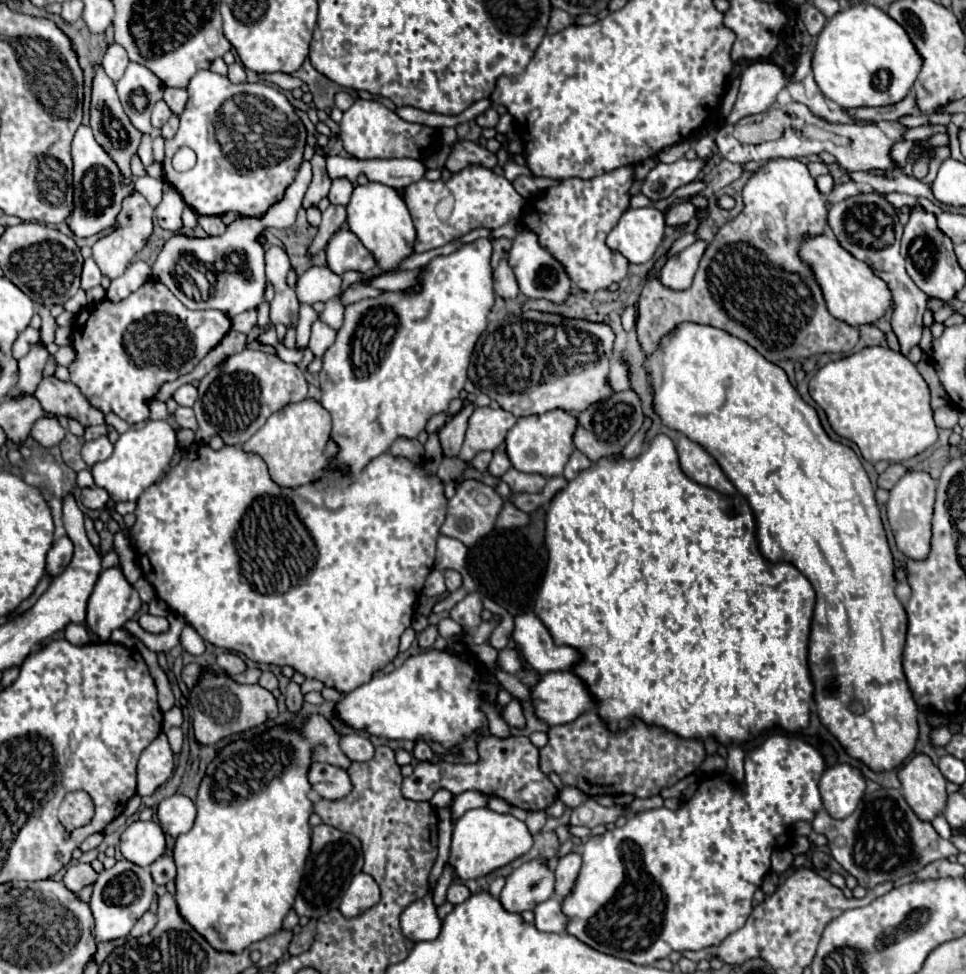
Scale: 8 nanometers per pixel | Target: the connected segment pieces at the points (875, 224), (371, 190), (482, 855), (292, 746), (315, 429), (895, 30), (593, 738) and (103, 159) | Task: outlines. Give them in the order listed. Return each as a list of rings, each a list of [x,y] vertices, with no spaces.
[[[876,192],[872,194],[858,194],[846,198],[828,210],[828,224],[836,234],[838,242],[844,250],[848,250],[854,258],[866,262],[892,290],[894,312],[892,312],[892,330],[898,336],[900,352],[908,356],[908,352],[918,346],[922,338],[922,314],[926,312],[926,302],[930,300],[908,276],[904,270],[904,260],[900,256],[900,238],[902,238],[902,224],[892,204],[888,204]]]
[[[368,182],[366,186],[356,186],[346,210],[348,210],[350,232],[354,232],[358,240],[364,244],[364,248],[374,256],[376,268],[380,272],[398,270],[398,266],[414,254],[416,228],[412,224],[404,200],[398,196],[394,188],[386,188],[382,184],[372,182]]]
[[[476,808],[468,810],[454,824],[448,866],[452,866],[454,876],[460,880],[480,878],[510,864],[512,860],[526,854],[530,848],[532,848],[532,836],[528,834],[524,822],[520,822],[510,814],[498,814],[490,808]]]
[[[312,716],[306,726],[302,730],[288,730],[286,726],[276,726],[276,728],[268,728],[264,732],[256,732],[256,736],[252,740],[236,740],[228,746],[224,746],[218,756],[210,762],[208,770],[206,770],[206,776],[200,784],[200,790],[198,790],[198,798],[196,798],[196,808],[198,808],[198,816],[196,816],[196,822],[192,826],[190,832],[182,834],[176,838],[176,846],[174,846],[174,862],[178,866],[178,874],[176,874],[176,904],[178,904],[178,910],[180,910],[180,916],[200,934],[202,930],[208,926],[216,932],[218,936],[218,930],[234,930],[234,954],[242,952],[244,948],[248,948],[250,944],[258,942],[258,940],[264,940],[266,936],[272,936],[276,934],[280,928],[282,928],[282,920],[286,918],[286,914],[290,912],[292,904],[294,904],[294,898],[298,894],[298,886],[300,886],[300,880],[302,880],[302,872],[304,872],[304,862],[306,862],[306,856],[308,856],[308,848],[310,848],[310,824],[308,824],[308,816],[312,812],[312,802],[306,798],[306,794],[310,792],[310,782],[306,778],[308,774],[308,768],[310,768],[310,762],[312,762],[312,756],[316,754],[316,758],[320,762],[330,762],[334,766],[340,766],[340,768],[348,768],[350,766],[350,760],[346,758],[346,754],[338,748],[338,734],[334,732],[334,728],[328,724],[328,720],[324,720],[322,716]]]
[[[306,398],[304,402],[288,404],[274,412],[266,424],[242,444],[242,450],[260,456],[266,462],[272,482],[282,488],[298,488],[310,484],[314,476],[320,476],[338,448],[330,440],[330,414],[316,400]]]
[[[860,2],[828,20],[816,38],[812,70],[822,94],[840,108],[888,106],[902,100],[922,66],[906,30],[874,4]]]
[[[590,710],[570,724],[550,726],[548,744],[540,748],[540,770],[546,776],[558,774],[564,786],[578,788],[586,796],[632,794],[634,798],[650,798],[696,772],[704,758],[700,740],[684,740],[642,720],[634,720],[630,728],[614,734]]]
[[[80,126],[72,140],[72,160],[74,160],[74,212],[68,220],[72,232],[80,238],[94,236],[106,228],[114,226],[114,216],[118,214],[122,196],[130,194],[130,188],[122,186],[118,166],[110,160],[110,156],[102,150],[102,146],[94,140],[92,130],[88,126]]]

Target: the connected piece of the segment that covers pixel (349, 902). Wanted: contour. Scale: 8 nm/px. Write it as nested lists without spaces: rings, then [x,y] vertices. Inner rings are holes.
[[[360,872],[358,876],[354,876],[350,888],[342,896],[340,912],[346,918],[356,918],[356,916],[360,916],[362,912],[366,912],[368,908],[372,908],[378,902],[380,902],[380,888],[378,888],[378,884],[374,882],[372,876]]]

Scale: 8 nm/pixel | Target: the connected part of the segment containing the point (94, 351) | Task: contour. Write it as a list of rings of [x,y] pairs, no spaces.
[[[152,278],[120,302],[102,300],[76,314],[72,328],[72,346],[76,358],[68,366],[70,382],[80,388],[90,406],[102,410],[104,414],[116,414],[132,426],[148,420],[148,406],[154,402],[162,384],[190,374],[228,330],[230,318],[226,314],[218,310],[188,310],[160,280]]]

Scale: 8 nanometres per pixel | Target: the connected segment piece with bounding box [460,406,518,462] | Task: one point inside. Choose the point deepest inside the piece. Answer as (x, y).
(487, 428)

